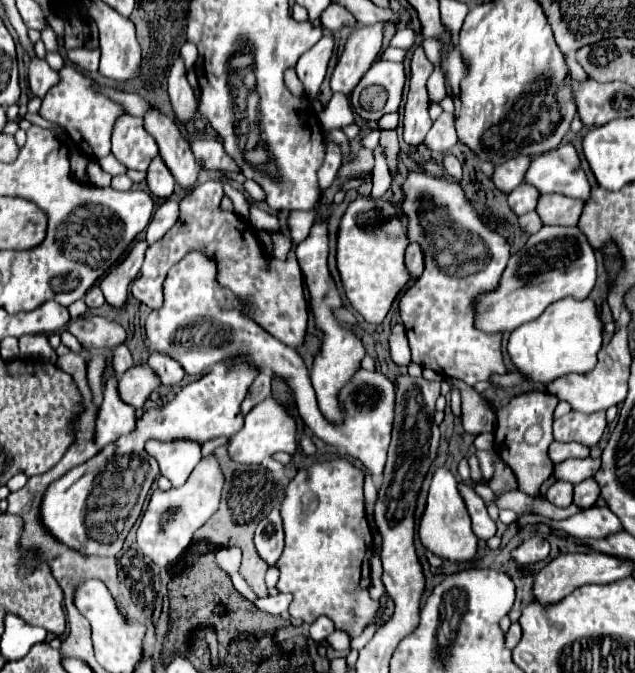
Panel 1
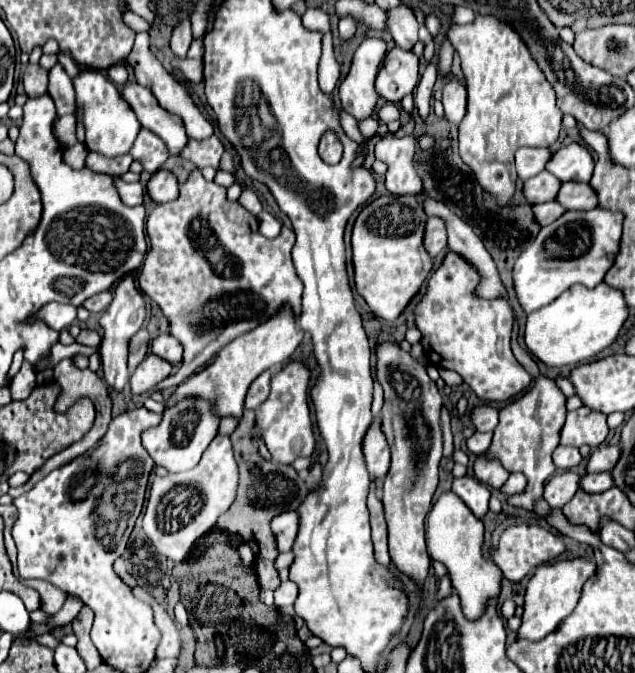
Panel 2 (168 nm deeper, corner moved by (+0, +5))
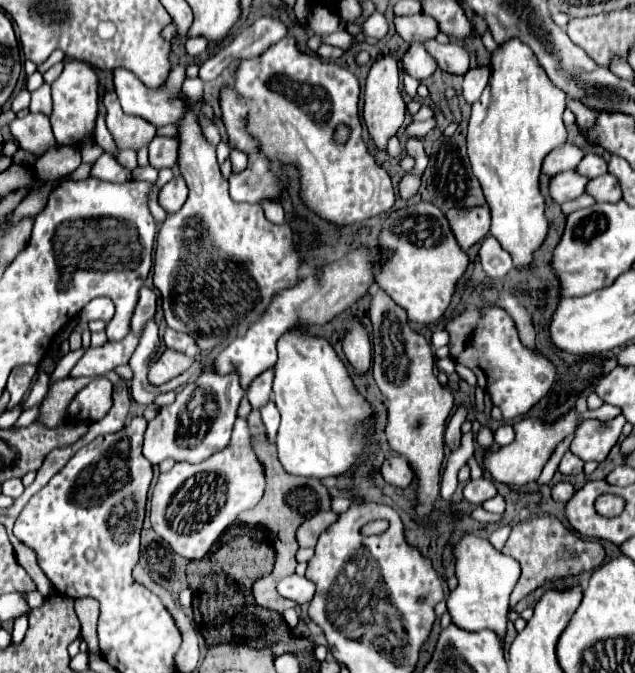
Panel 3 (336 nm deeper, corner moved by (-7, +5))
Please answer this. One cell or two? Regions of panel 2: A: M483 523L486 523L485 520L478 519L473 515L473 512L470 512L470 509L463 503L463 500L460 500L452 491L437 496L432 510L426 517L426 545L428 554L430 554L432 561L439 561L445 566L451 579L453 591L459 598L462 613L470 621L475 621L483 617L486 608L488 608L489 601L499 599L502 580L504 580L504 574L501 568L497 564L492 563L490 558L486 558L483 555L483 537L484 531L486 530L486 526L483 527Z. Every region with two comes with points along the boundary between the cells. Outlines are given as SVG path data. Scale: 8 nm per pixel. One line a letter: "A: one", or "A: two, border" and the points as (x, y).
A: one

